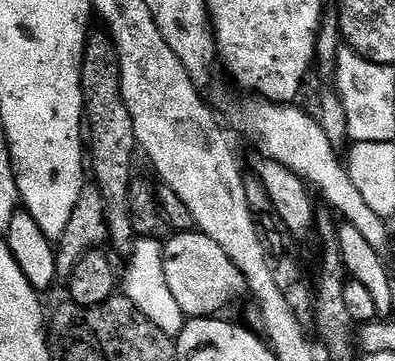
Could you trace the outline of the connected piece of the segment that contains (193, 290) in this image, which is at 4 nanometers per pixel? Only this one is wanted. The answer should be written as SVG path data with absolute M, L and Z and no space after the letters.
M177 232L164 243L163 272L167 276L167 288L175 296L175 304L192 318L212 318L220 315L228 302L233 302L247 290L243 272L211 240L200 232Z

